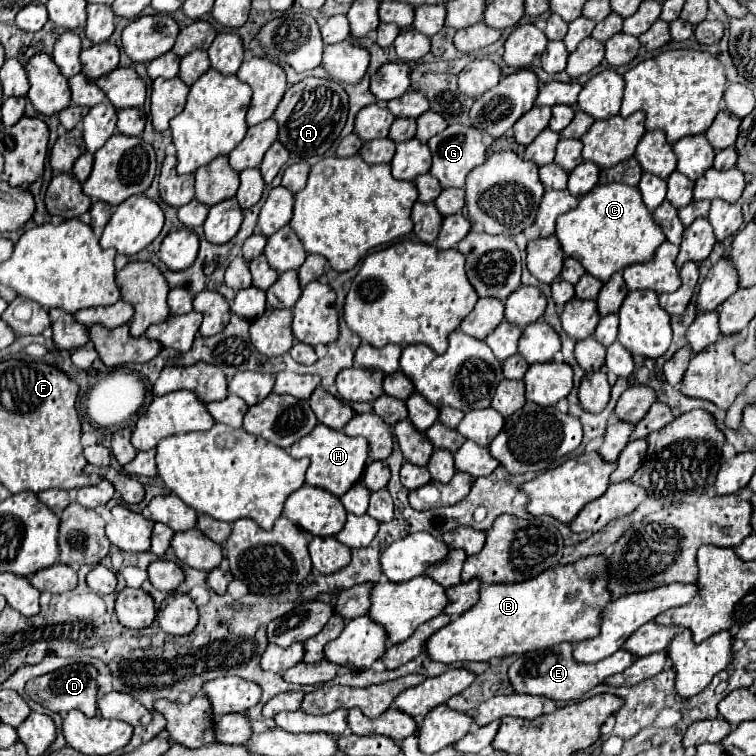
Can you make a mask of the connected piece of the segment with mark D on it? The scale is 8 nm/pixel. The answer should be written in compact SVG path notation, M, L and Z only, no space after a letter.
M75 662L75 664L69 664L69 666L63 666L55 672L49 672L49 674L43 674L39 678L33 678L27 682L25 690L27 694L39 702L41 706L45 706L47 710L53 710L53 712L69 712L69 710L81 710L85 716L95 716L97 714L97 676L99 676L99 670L93 666L93 664L81 664L81 662Z

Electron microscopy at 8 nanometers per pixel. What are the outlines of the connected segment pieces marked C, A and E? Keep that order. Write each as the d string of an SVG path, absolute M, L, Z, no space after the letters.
M597 184L579 200L577 208L557 218L555 234L565 256L577 258L583 268L591 276L601 278L601 282L607 282L615 272L621 272L631 264L651 260L665 242L665 236L645 208L639 190L627 184Z
M303 78L285 92L281 104L273 114L273 120L279 124L279 142L291 154L309 158L321 156L331 148L331 144L339 138L345 126L347 112L347 94L339 82L329 78Z
M561 642L561 644L545 648L545 650L533 650L529 654L521 654L509 668L509 680L515 688L515 692L539 694L539 696L547 696L553 700L567 700L567 702L579 700L585 692L589 692L591 688L601 684L605 678L609 678L611 674L623 672L637 660L637 658L633 658L633 654L629 654L627 650L621 648L605 660L599 660L595 664L583 664L573 658L573 648L575 648L573 642Z

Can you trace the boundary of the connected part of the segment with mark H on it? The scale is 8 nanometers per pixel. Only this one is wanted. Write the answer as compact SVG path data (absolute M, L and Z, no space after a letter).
M317 424L313 428L311 434L307 434L305 438L301 438L299 442L295 442L289 450L289 454L293 458L303 458L307 456L311 460L309 468L307 468L307 484L309 486L317 486L317 488L325 488L329 490L333 496L343 496L353 484L357 484L363 476L365 470L365 460L367 460L367 442L365 438L357 436L351 438L343 432L333 432L329 426Z

